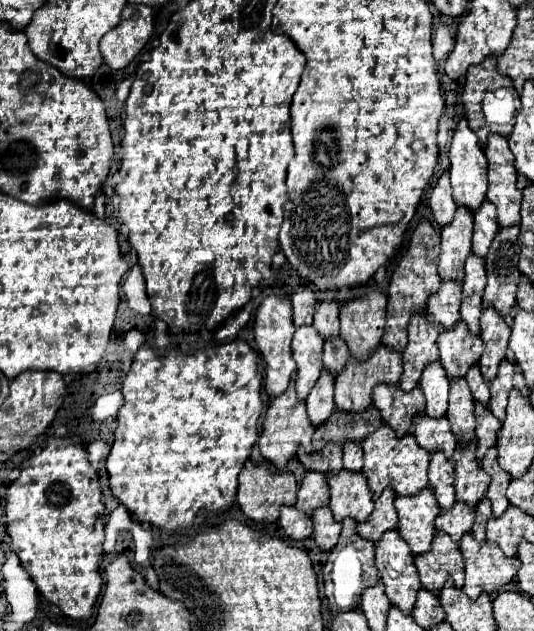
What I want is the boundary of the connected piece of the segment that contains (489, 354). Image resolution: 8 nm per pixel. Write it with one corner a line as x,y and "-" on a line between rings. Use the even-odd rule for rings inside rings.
482,309
480,327
482,327
480,337
482,337
484,345
486,345
486,349
484,349
484,355
482,355
480,363
478,363
478,367
480,367
480,371
484,375
484,379
490,383
496,377
498,365
506,357
508,339
510,339
510,327
492,309

